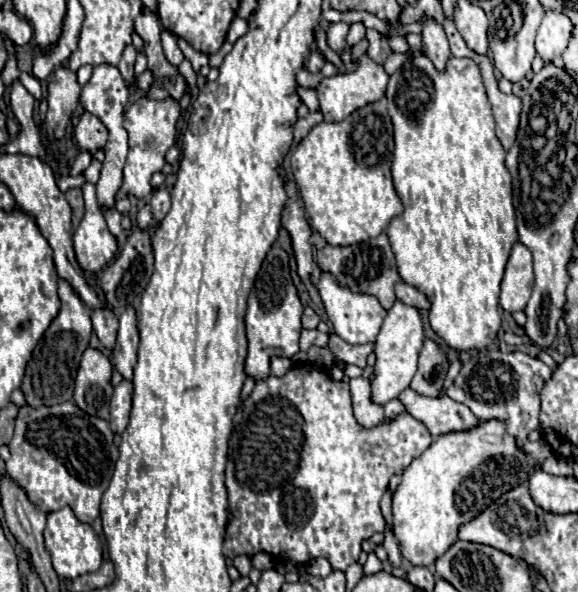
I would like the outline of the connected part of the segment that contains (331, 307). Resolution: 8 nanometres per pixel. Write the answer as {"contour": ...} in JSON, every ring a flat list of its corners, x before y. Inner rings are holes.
{"contour":[[330,272,320,274,318,290,320,290,322,302,324,302,326,314,328,314,330,322,332,322,332,326,334,326,334,332,342,340,346,340,348,344,366,344,366,342,376,340,376,336,380,332,380,326,384,322,384,316,386,316,386,310,382,308,382,304,378,302,376,296,352,292,350,288,342,286]]}

